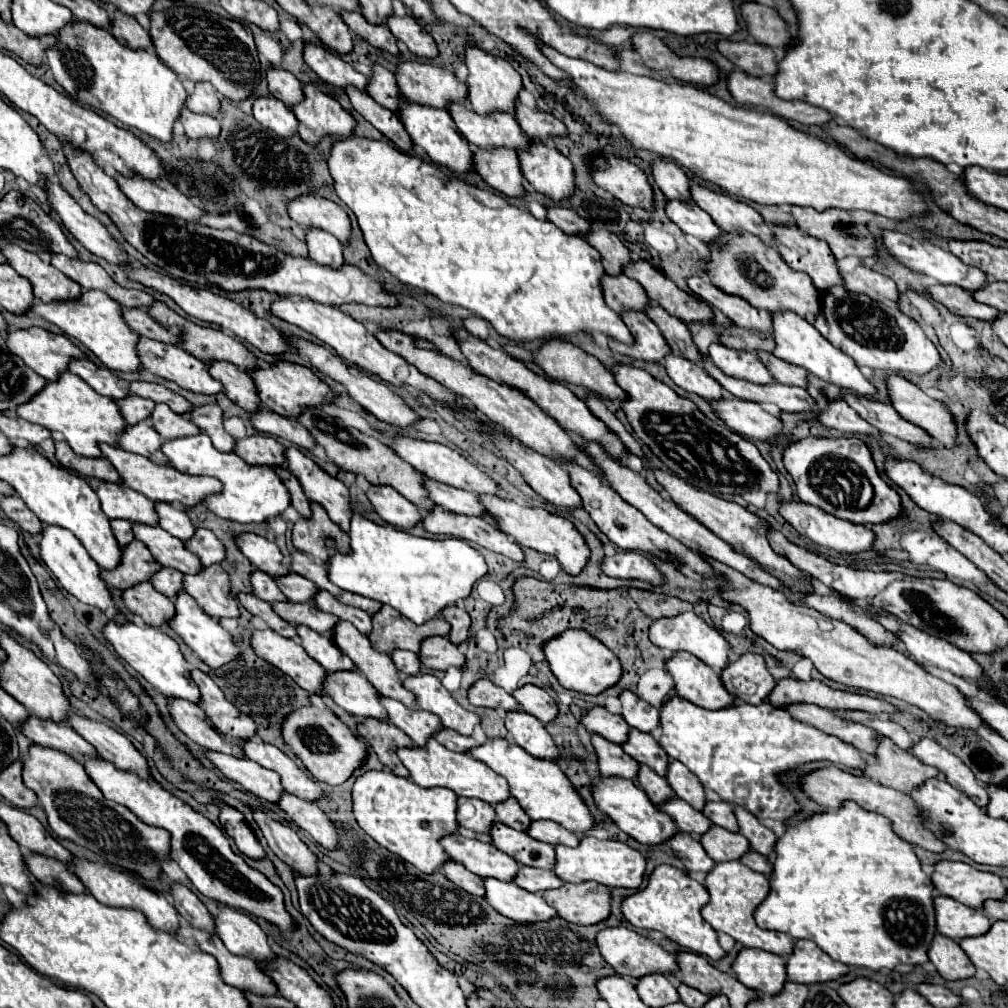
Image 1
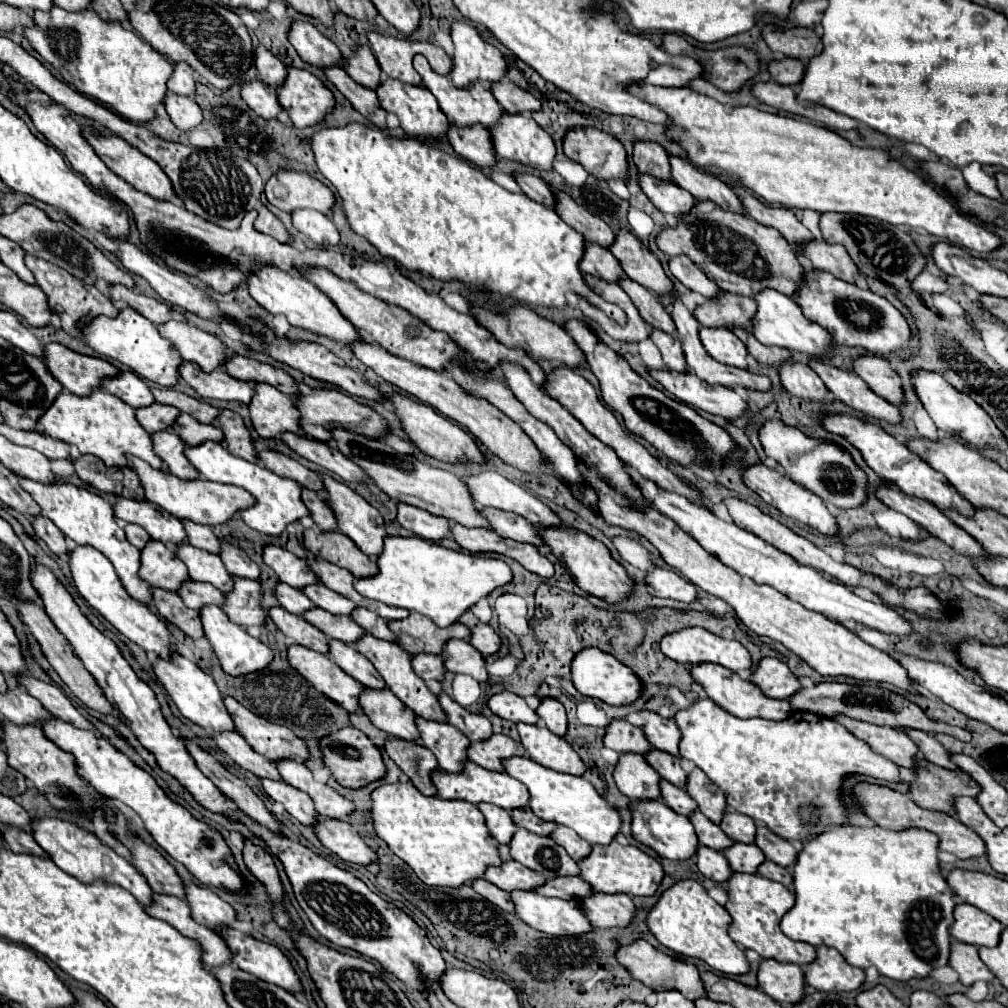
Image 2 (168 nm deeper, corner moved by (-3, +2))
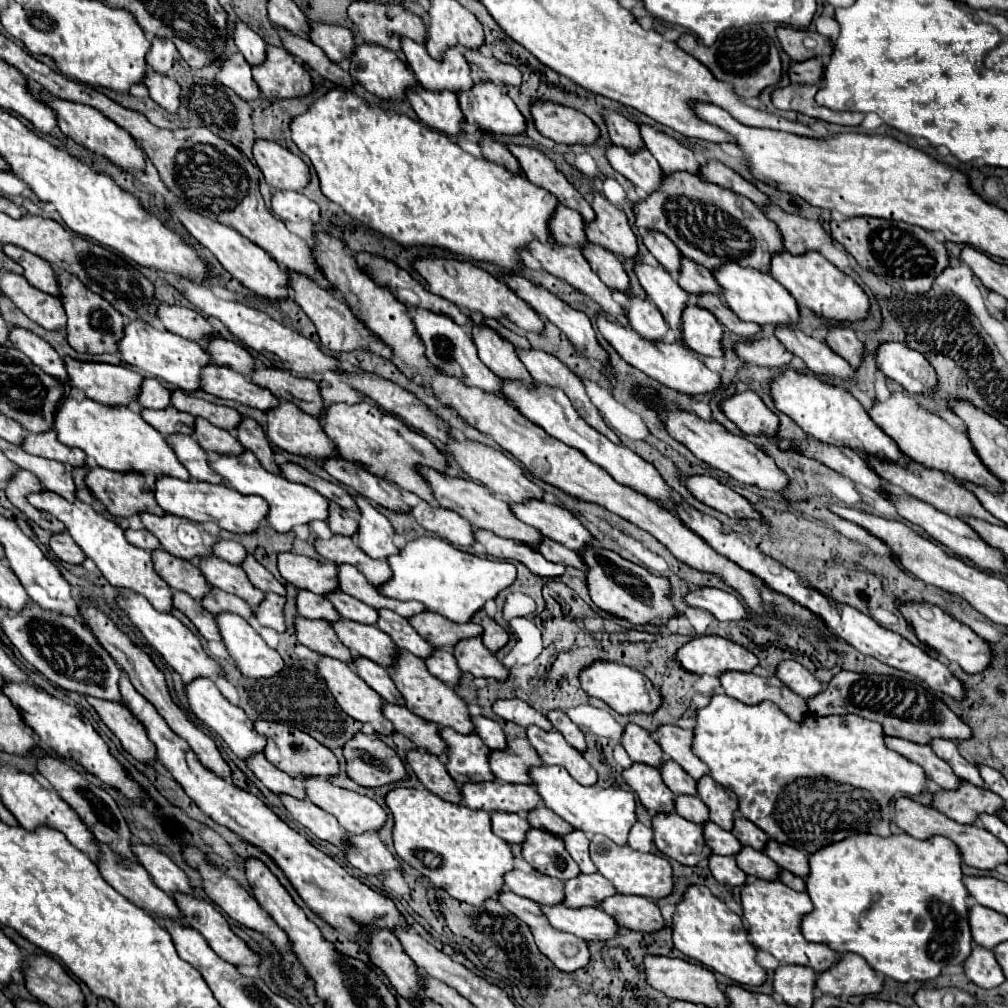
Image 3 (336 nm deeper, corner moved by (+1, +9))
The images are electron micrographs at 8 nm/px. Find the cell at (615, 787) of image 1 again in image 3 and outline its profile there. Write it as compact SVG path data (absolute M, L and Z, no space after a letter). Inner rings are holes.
M678 813L652 817L654 843L660 853L684 865L696 865L710 857L710 849L702 837L702 825L678 817Z

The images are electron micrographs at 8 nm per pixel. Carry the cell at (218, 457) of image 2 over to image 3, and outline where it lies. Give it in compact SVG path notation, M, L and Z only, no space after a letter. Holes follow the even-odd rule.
M244 451L240 455L224 455L224 453L214 453L210 455L208 461L210 469L214 469L226 485L230 485L232 489L240 491L240 493L254 493L260 495L268 501L270 505L270 513L266 513L266 521L280 533L290 531L294 525L302 525L302 523L310 523L314 519L322 519L326 521L328 517L328 501L326 497L322 497L320 493L314 493L314 489L310 489L308 485L298 485L298 483L290 483L288 479L284 479L282 475L274 475L270 471L266 471L258 459L254 457L252 451Z

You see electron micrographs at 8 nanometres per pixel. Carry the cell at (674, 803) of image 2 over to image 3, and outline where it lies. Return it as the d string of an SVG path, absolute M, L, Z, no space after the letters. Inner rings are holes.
M676 795L674 799L674 811L692 821L692 823L704 823L708 821L708 809L706 805L698 799L698 797L690 797L690 795Z

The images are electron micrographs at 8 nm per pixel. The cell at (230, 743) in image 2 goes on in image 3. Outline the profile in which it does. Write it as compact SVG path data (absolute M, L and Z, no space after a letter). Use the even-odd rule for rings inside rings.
M254 753L246 759L248 769L252 769L252 773L272 791L272 793L288 793L296 799L306 799L304 793L304 785L302 779L294 779L286 773L282 773L280 769L276 769L266 757L264 753Z

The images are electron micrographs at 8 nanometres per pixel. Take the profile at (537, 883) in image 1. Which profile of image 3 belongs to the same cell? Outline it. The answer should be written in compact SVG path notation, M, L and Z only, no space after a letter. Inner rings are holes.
M584 875L564 883L564 905L566 907L596 907L606 897L614 895L616 889L602 875Z

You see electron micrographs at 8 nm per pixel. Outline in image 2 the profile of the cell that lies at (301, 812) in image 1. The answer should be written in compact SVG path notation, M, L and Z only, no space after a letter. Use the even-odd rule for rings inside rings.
M326 820L326 824L318 828L316 836L328 850L338 854L346 862L360 866L370 866L372 862L378 862L378 854L360 838L358 830L348 822Z

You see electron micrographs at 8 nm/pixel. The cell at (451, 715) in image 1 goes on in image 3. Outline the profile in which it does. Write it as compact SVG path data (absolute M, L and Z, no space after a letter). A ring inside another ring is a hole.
M482 715L472 717L472 725L474 725L474 733L490 747L490 749L504 749L506 747L506 739L502 733L502 727Z

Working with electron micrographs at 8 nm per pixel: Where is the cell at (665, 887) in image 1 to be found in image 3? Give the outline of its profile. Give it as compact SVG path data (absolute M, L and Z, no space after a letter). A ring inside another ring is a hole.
M690 885L676 905L672 917L672 941L686 957L702 963L704 967L718 971L740 985L760 985L766 981L766 971L756 963L756 947L748 941L742 919L732 913L726 903L712 895L704 885Z

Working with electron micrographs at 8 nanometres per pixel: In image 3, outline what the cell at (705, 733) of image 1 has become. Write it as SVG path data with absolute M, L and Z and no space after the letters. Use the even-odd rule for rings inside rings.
M712 695L706 707L696 709L694 721L692 753L708 765L714 781L736 793L738 811L778 843L810 851L814 845L824 847L850 833L890 835L890 799L918 795L924 789L924 771L884 745L884 731L878 723L858 715L818 717L808 713L802 723L796 723L770 701L746 705L728 695Z

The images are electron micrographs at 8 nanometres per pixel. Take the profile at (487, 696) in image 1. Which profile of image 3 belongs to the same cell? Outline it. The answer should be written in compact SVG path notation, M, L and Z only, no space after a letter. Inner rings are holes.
M498 699L498 701L494 701L492 709L498 717L502 717L506 721L514 721L522 727L538 725L540 729L546 729L546 731L552 729L552 723L546 719L546 715L538 713L534 707L526 705L526 701L522 701L522 699Z

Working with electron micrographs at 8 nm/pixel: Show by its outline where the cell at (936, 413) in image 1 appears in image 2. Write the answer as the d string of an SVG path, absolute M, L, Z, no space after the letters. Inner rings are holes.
M860 354L852 368L878 396L886 398L890 404L902 404L904 394L900 388L900 376L890 368L888 360L874 354Z

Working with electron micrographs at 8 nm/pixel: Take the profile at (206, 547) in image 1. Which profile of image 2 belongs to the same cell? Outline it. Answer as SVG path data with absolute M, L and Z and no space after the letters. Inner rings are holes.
M222 540L222 562L226 566L226 570L232 574L232 576L238 576L238 578L248 578L248 580L260 580L260 566L254 564L246 552L226 544Z

